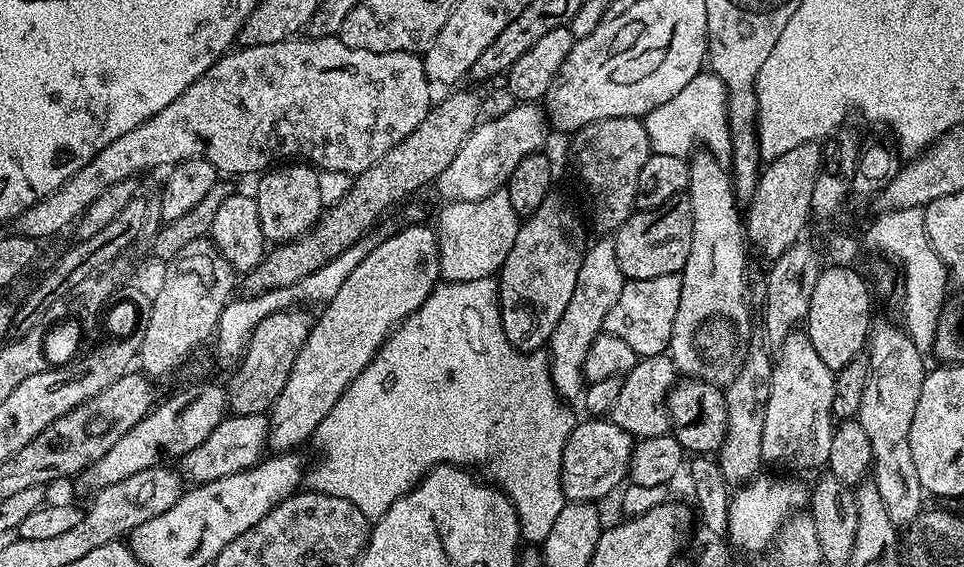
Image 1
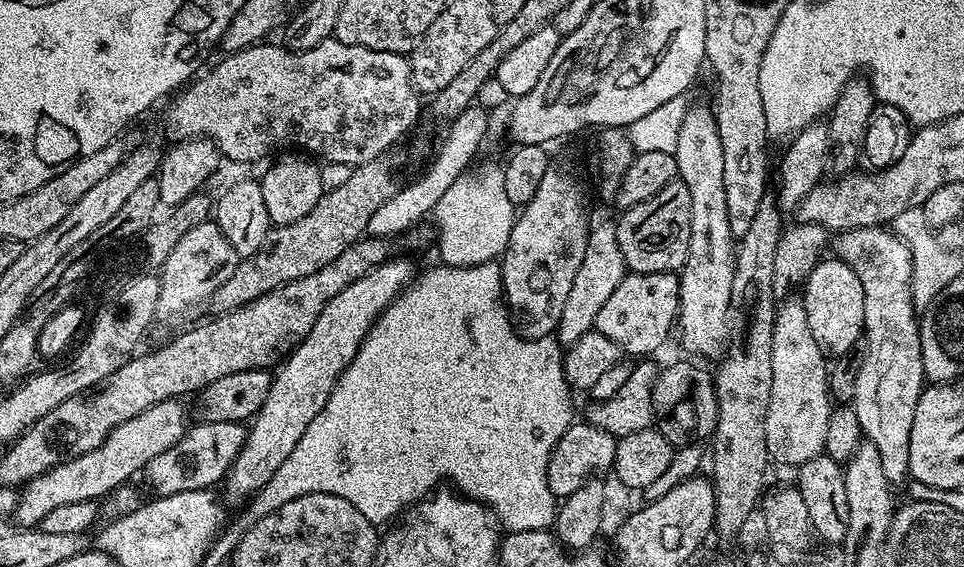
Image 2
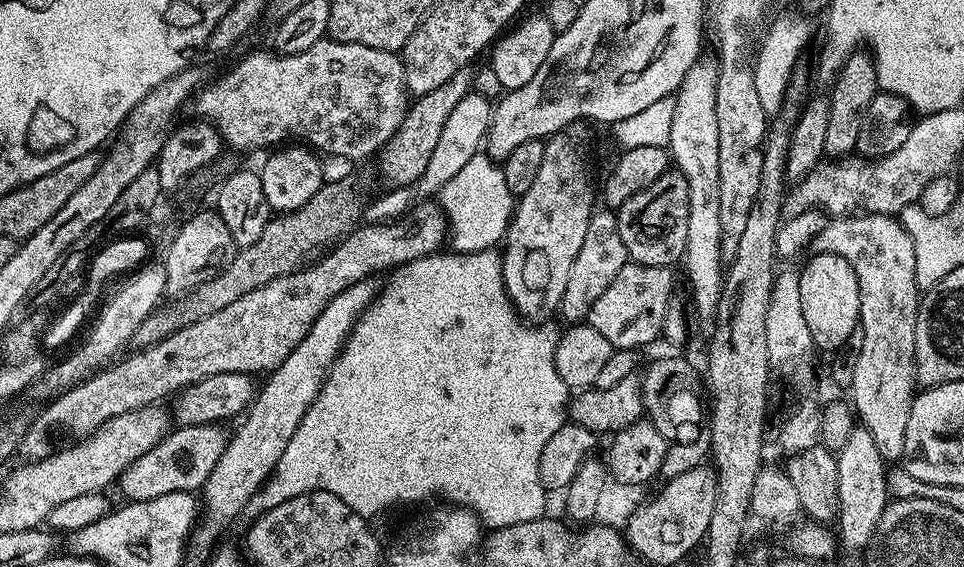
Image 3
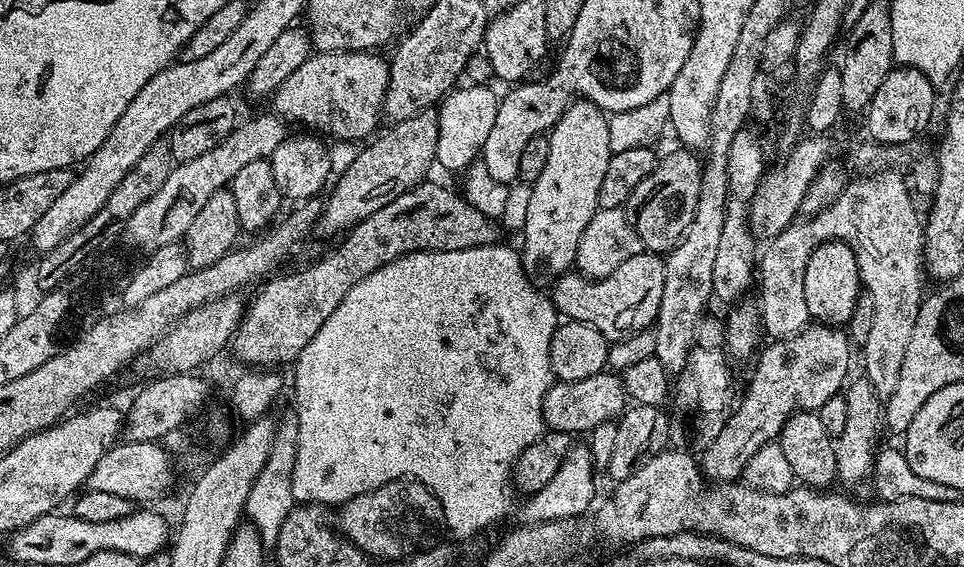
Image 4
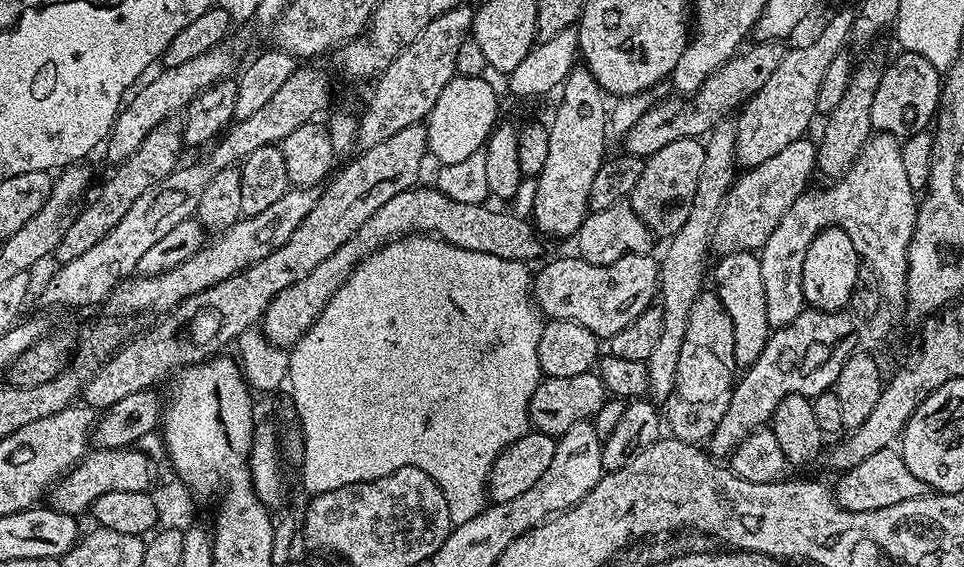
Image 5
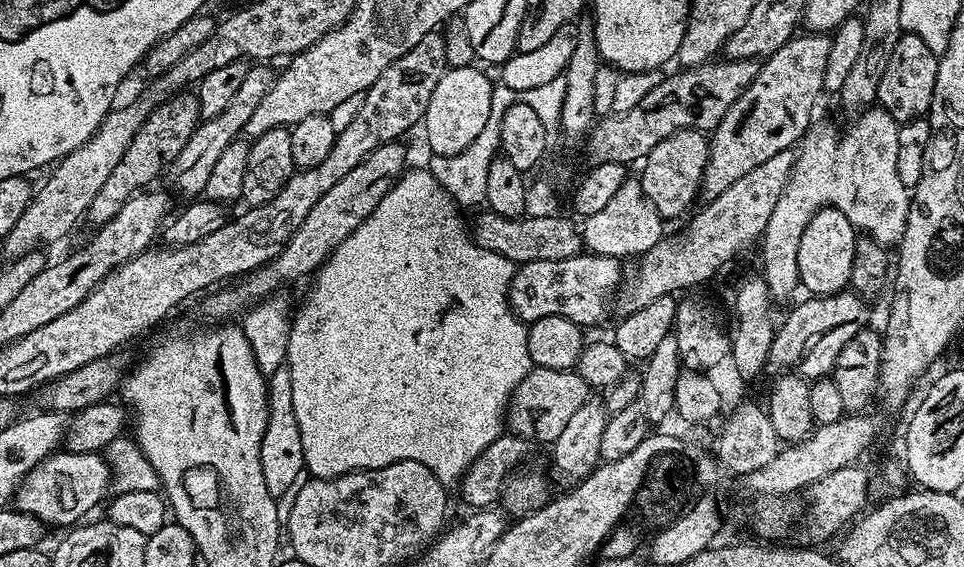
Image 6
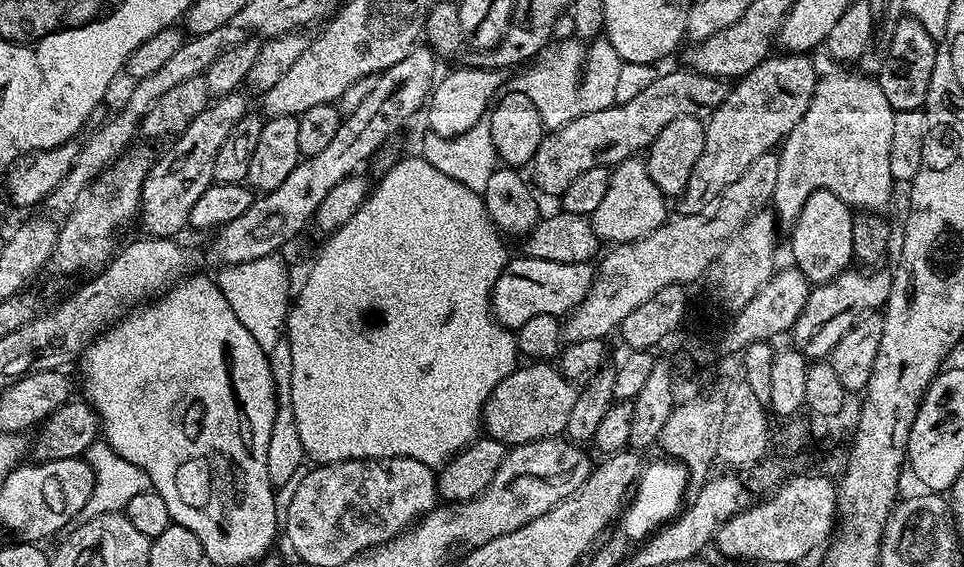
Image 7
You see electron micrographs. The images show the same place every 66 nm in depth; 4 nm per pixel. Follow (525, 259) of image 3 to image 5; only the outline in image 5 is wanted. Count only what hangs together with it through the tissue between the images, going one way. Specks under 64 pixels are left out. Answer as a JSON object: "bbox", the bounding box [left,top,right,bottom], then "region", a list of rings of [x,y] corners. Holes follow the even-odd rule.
{"bbox":[530,66,610,237],"region":[[[576,66],[565,77],[559,89],[560,105],[556,117],[547,125],[550,151],[546,153],[546,166],[535,177],[536,197],[532,200],[530,219],[541,237],[575,237],[588,216],[590,185],[604,165],[604,139],[610,136],[610,108],[604,99],[606,93],[583,66]]]}

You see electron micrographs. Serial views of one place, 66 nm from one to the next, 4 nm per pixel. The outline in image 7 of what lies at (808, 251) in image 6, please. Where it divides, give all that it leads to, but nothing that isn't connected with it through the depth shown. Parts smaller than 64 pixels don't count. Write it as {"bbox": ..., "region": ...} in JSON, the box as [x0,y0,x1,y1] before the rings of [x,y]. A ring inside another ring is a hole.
{"bbox":[791,188,854,285],"region":[[[823,188],[802,206],[796,223],[791,225],[792,260],[796,267],[813,285],[826,284],[838,274],[849,271],[853,263],[852,247],[854,246],[854,226],[852,225],[853,209],[838,194]]]}

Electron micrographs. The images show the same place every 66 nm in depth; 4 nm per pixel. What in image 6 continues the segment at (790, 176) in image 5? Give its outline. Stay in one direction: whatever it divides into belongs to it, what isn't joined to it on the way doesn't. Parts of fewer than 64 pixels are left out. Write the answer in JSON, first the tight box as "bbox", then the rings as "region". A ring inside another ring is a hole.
{"bbox":[618,148,796,314],"region":[[[792,148],[772,155],[762,166],[754,166],[750,174],[742,174],[730,190],[722,190],[718,198],[707,201],[704,209],[693,218],[688,229],[681,236],[665,238],[657,242],[650,251],[639,257],[636,273],[623,281],[618,292],[618,308],[627,314],[634,310],[642,310],[654,298],[662,298],[669,294],[680,294],[685,290],[704,286],[708,279],[723,264],[728,264],[747,244],[755,245],[766,230],[766,222],[770,222],[770,214],[774,214],[774,206],[778,198],[782,198],[782,190],[786,190],[786,182],[792,173],[796,161],[796,153]]]}

